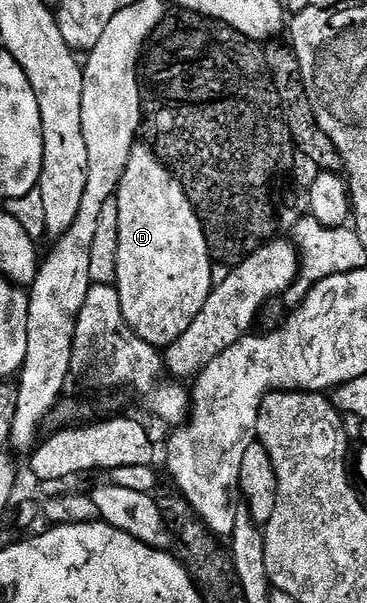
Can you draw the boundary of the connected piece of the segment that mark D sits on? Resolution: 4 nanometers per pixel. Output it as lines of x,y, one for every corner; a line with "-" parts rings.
135,146
128,161
126,172
123,179
119,183
116,194
116,202
118,205
118,252
116,253
116,273
114,279
118,288
118,296
120,297
120,305
124,309
124,317
128,321
128,325
136,334
143,337
154,337
150,335
170,335
168,337
177,337
184,334
185,330
192,325
193,319
206,301
212,288
216,283
216,276
210,272
210,263
212,264
212,256
208,249
208,241
204,229
200,225
198,215
194,211
194,207
190,203
190,199
186,196
186,190
182,188
182,183
175,177
173,171
158,158
158,155
149,146

